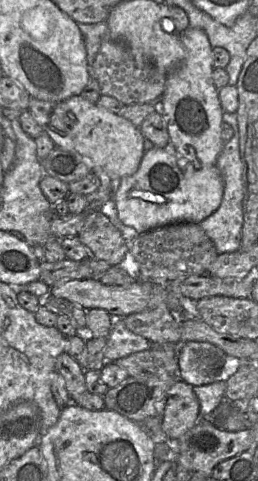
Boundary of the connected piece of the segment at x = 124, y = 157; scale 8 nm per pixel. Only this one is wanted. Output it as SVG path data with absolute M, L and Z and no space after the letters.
M81 95L62 102L49 102L31 97L28 110L56 147L81 155L91 164L92 172L107 175L113 182L118 182L138 170L145 153L145 138L140 128L123 116L91 103Z

